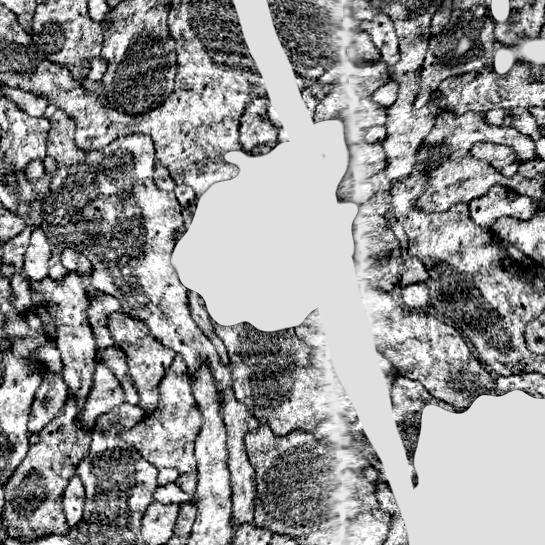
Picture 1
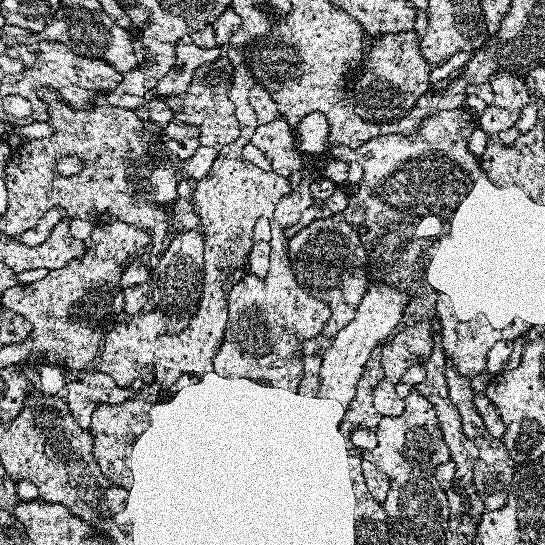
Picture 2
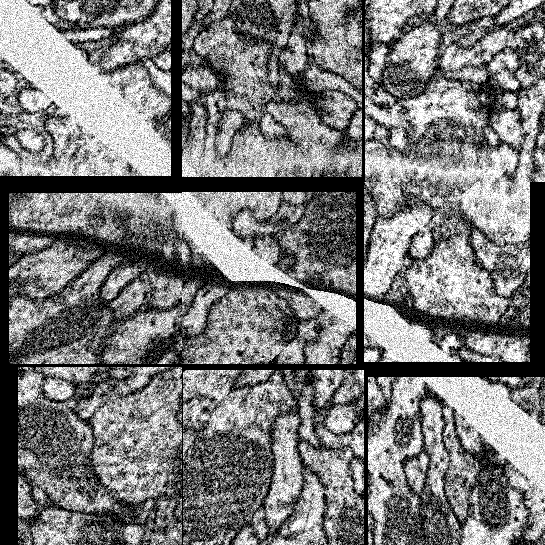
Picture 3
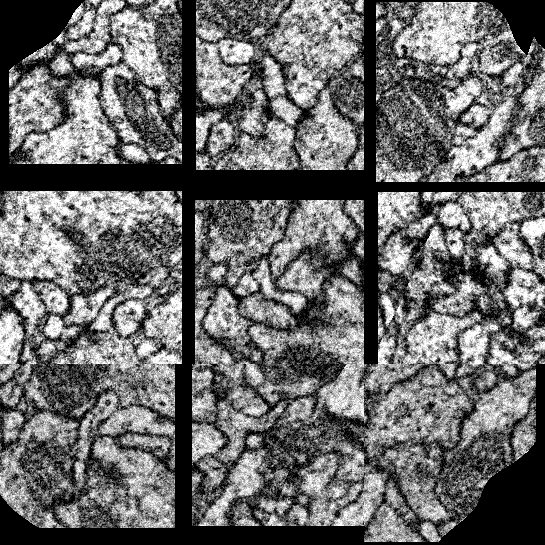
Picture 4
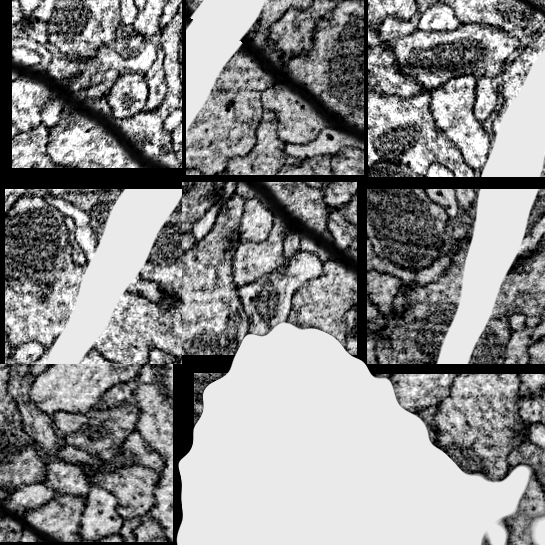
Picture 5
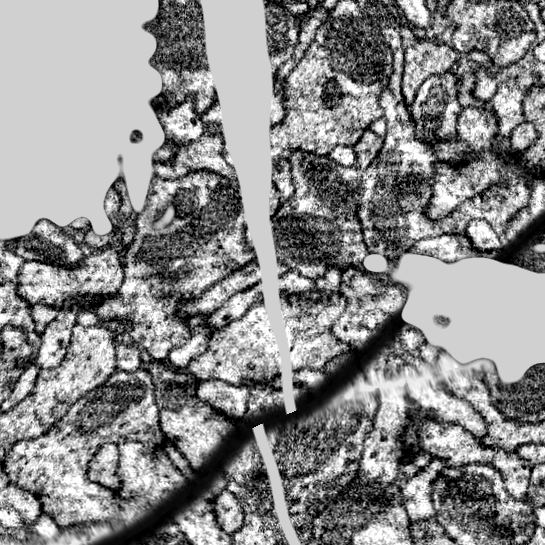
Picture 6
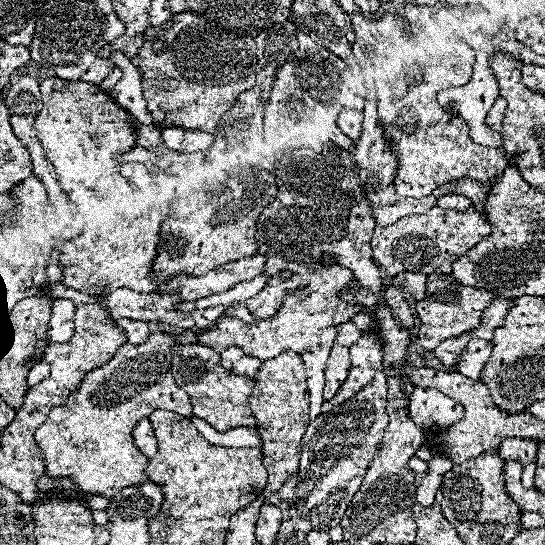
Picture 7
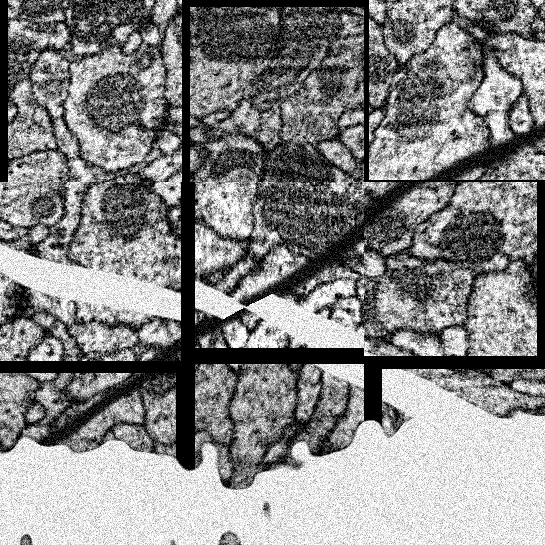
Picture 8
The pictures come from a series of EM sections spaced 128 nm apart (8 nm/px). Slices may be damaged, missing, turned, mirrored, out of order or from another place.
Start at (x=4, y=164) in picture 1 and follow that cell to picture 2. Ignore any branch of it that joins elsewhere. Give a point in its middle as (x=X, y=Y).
(x=509, y=95)

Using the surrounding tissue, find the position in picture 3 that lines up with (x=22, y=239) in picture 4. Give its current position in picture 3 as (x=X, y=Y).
(x=77, y=141)

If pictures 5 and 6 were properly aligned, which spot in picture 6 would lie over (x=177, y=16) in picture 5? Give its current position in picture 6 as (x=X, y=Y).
(x=392, y=22)

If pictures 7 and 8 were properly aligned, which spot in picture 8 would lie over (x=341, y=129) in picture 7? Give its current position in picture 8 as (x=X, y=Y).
(x=343, y=148)

